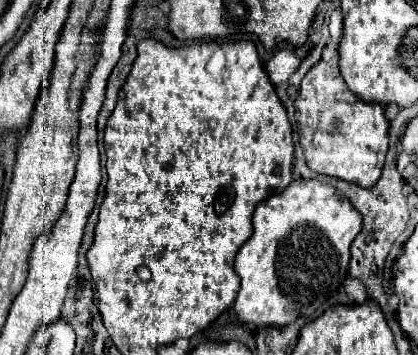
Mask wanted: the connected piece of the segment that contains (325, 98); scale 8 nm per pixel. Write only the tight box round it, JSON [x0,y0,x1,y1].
[295,58,389,188]

